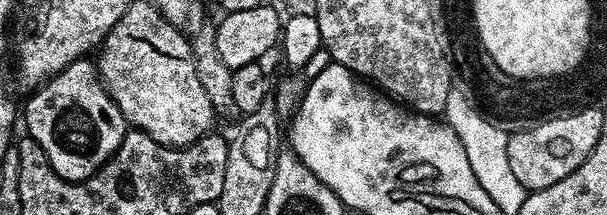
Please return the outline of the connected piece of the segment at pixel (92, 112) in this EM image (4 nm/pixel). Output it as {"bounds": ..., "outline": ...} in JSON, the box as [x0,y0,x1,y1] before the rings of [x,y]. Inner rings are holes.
{"bounds":[23,59,127,181],"outline":[[[82,59],[63,67],[52,79],[28,94],[29,102],[23,105],[23,121],[28,136],[43,147],[51,167],[63,179],[68,181],[85,181],[93,173],[100,171],[113,157],[113,152],[121,146],[127,132],[125,116],[111,99],[111,95],[101,82],[101,73],[92,60]]]}

